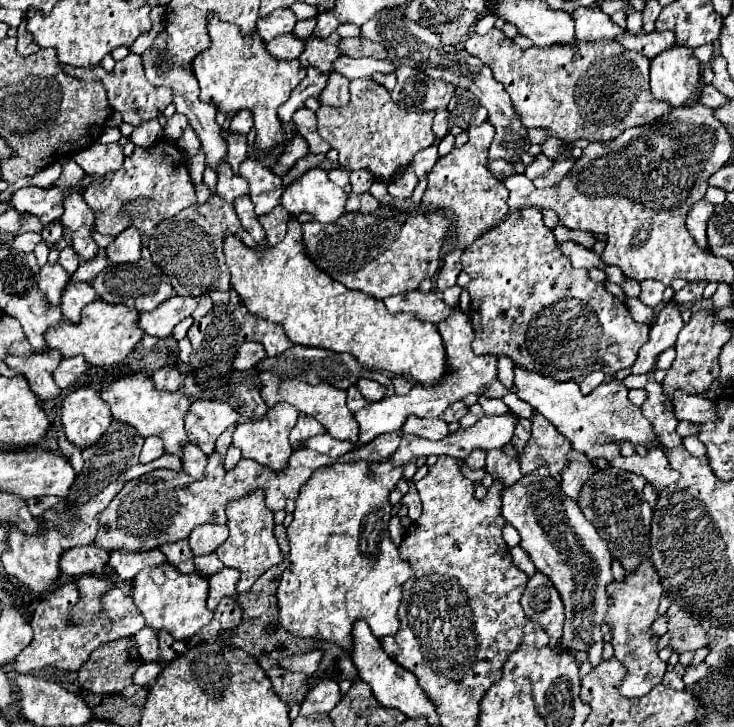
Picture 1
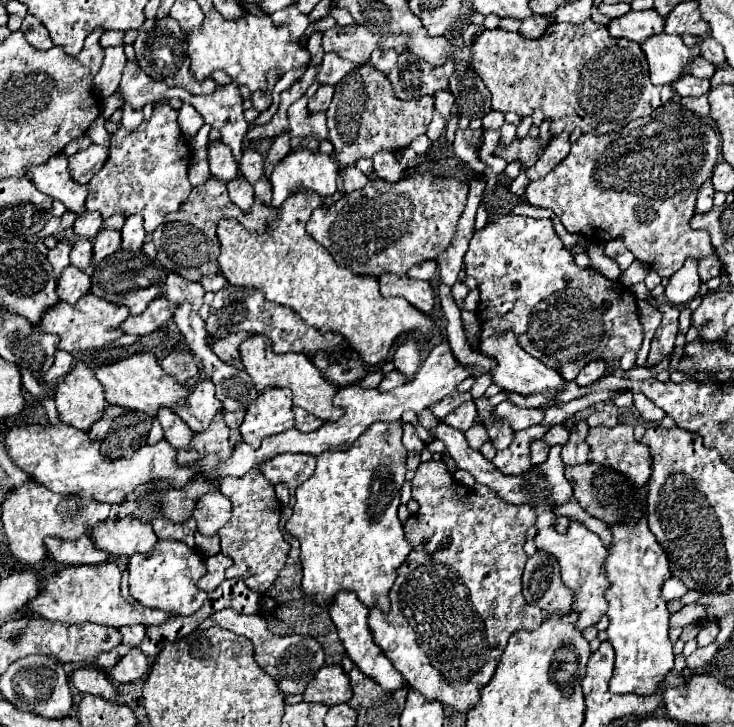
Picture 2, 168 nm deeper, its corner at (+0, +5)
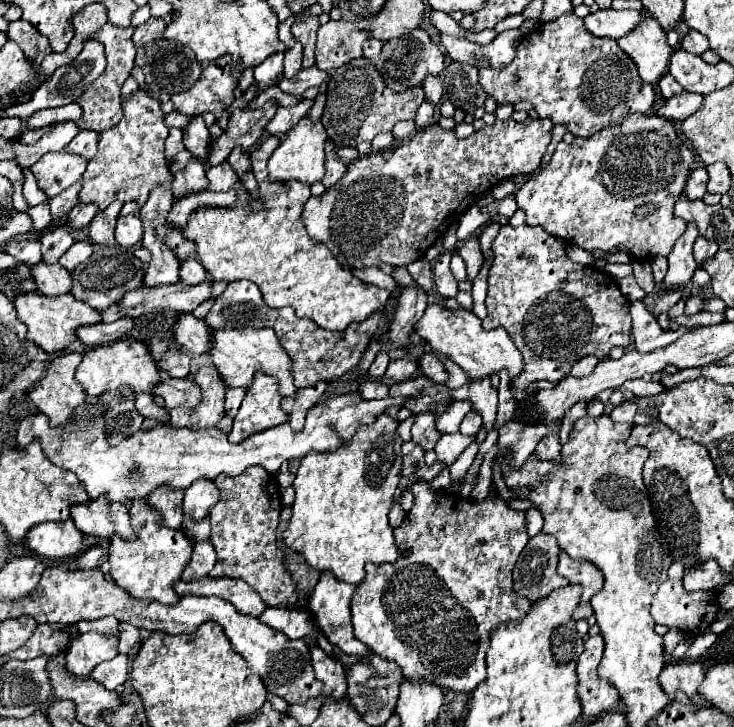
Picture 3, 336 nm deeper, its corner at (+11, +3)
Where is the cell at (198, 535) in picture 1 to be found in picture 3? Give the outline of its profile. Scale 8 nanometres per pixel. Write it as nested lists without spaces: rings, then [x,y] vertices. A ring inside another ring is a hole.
[[[193,482],[189,490],[185,490],[183,498],[183,514],[201,522],[209,516],[209,510],[219,502],[219,490],[213,482]]]

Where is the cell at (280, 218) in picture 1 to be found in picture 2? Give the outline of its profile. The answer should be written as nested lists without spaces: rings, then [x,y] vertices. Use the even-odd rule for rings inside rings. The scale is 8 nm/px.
[[[210,176],[202,186],[194,186],[188,200],[184,200],[184,206],[180,206],[178,212],[168,214],[166,222],[160,224],[156,232],[152,234],[152,242],[158,248],[160,264],[184,276],[186,280],[196,280],[196,282],[206,274],[216,274],[218,254],[220,254],[220,244],[216,238],[216,224],[222,218],[236,218],[248,232],[262,232],[266,224],[276,218],[276,210],[260,202],[254,202],[248,212],[240,212],[240,208],[236,208],[236,204],[230,202],[226,184]]]

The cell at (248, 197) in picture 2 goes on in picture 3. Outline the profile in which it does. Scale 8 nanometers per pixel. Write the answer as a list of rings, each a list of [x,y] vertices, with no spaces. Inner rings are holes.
[[[217,164],[217,166],[211,166],[209,172],[207,172],[207,178],[209,178],[209,188],[215,190],[215,192],[227,192],[231,190],[233,186],[239,184],[239,178],[235,174],[235,170],[229,166],[229,164]]]

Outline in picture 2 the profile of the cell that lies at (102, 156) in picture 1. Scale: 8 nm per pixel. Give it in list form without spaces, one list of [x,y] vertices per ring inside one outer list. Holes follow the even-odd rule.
[[[96,144],[70,156],[68,170],[72,172],[72,180],[76,180],[78,184],[88,184],[90,178],[104,166],[106,160],[108,160],[108,148]]]

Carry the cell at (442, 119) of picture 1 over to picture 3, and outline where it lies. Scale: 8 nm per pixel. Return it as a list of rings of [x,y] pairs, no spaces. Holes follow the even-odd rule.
[[[425,78],[423,90],[425,90],[425,100],[427,100],[427,102],[431,102],[433,106],[441,104],[443,88],[441,88],[441,80],[439,80],[439,78]]]

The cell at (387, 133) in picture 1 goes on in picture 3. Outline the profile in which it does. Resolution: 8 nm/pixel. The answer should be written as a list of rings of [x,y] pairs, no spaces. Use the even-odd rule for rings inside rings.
[[[357,58],[333,70],[327,84],[327,104],[323,112],[323,128],[329,140],[339,148],[355,148],[361,142],[371,142],[381,132],[391,132],[397,122],[415,120],[417,108],[425,100],[421,86],[405,92],[393,92],[385,86],[381,74],[367,58]]]

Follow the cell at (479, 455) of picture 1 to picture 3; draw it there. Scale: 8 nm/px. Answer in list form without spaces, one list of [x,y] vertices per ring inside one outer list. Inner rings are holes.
[[[473,410],[463,418],[461,422],[461,434],[465,436],[473,436],[481,430],[481,418],[477,418],[477,414],[473,414]]]

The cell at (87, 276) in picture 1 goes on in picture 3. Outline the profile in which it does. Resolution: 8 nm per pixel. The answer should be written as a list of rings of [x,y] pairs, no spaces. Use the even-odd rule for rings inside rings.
[[[113,202],[113,206],[107,206],[101,214],[93,218],[89,224],[89,238],[93,244],[113,244],[113,232],[115,232],[115,220],[119,216],[123,202]]]

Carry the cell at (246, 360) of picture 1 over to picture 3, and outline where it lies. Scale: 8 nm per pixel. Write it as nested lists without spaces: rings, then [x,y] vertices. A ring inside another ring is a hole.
[[[179,314],[175,340],[193,354],[207,354],[213,348],[213,330],[193,314]]]

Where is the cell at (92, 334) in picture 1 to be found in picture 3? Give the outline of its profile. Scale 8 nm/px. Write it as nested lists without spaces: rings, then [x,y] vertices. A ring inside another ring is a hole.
[[[21,294],[15,298],[17,318],[27,326],[27,338],[35,342],[49,354],[63,352],[71,342],[77,340],[75,330],[89,324],[101,322],[101,312],[91,308],[87,302],[75,300],[71,294],[63,294],[63,298],[45,298],[43,294]]]

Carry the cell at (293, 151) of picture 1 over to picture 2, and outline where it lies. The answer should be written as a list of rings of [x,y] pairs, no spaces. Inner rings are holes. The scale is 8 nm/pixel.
[[[282,132],[282,134],[274,140],[274,144],[270,146],[270,150],[268,150],[266,158],[264,158],[264,174],[270,176],[272,170],[274,170],[274,166],[276,166],[290,150],[292,150],[292,148],[290,148],[290,134],[288,134],[288,132]]]

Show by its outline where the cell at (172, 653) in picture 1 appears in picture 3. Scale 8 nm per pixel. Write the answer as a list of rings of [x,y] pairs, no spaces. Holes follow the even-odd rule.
[[[119,624],[119,652],[121,654],[131,654],[139,648],[143,642],[143,630],[133,626],[133,624]]]

